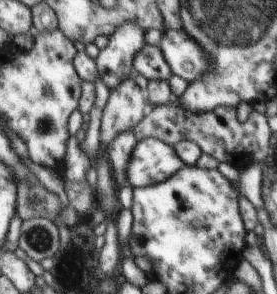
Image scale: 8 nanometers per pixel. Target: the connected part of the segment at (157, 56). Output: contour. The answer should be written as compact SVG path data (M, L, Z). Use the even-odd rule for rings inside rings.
M145 44L133 60L133 69L141 72L148 80L167 80L173 74L159 46Z

